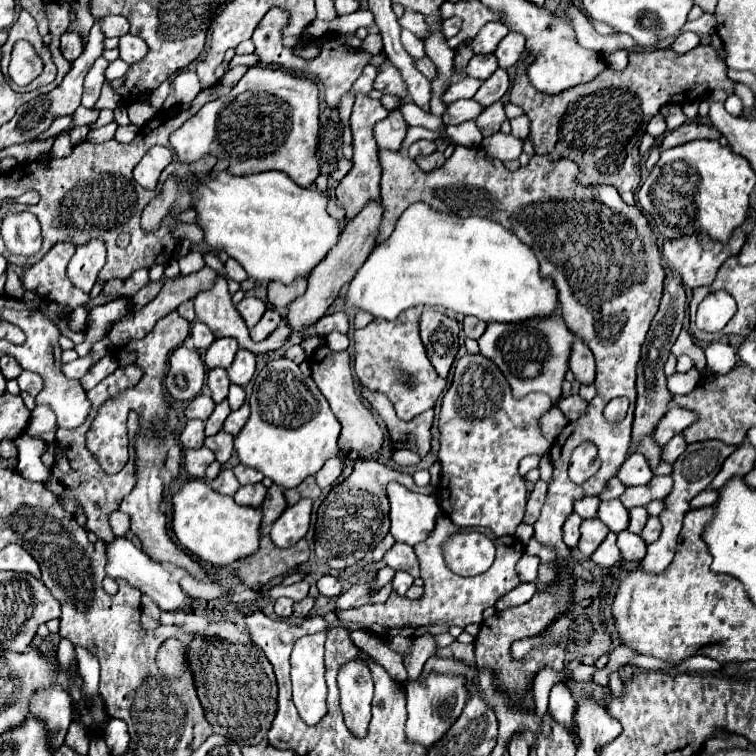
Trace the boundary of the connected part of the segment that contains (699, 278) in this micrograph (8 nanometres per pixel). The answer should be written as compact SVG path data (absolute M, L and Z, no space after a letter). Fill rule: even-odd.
M737 228L737 232L729 238L729 244L715 242L715 240L711 240L705 234L693 234L693 236L683 236L679 240L665 240L661 252L663 252L663 258L667 262L667 268L673 270L673 272L677 272L683 278L683 282L685 282L683 286L687 286L687 288L699 288L699 286L713 284L713 280L715 280L721 264L729 256L733 256L735 252L739 252L741 246L743 246L743 242L745 242L745 232L741 228Z

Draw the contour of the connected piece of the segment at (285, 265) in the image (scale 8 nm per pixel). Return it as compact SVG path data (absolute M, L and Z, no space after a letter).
M219 172L215 178L205 178L195 186L195 210L197 224L205 232L205 242L213 250L225 250L231 258L235 258L249 278L257 282L273 282L281 280L281 284L293 284L297 276L309 276L313 268L329 254L329 250L337 244L341 236L341 224L327 212L329 196L319 192L317 188L301 188L283 174L283 172L261 172L251 176L231 176L227 172Z

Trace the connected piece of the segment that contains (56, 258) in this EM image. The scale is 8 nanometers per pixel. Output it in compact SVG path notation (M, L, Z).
M71 242L55 244L43 256L41 262L37 262L35 266L25 270L23 286L29 292L35 292L35 294L39 294L43 298L55 300L59 304L67 304L67 306L71 306L71 310L77 308L79 304L87 304L89 308L93 308L97 304L105 304L107 300L113 300L115 296L105 298L103 294L99 294L93 300L93 298L89 298L89 294L79 292L79 288L75 288L69 282L69 278L65 274L65 268L67 268L67 262L71 260L73 252L75 252L75 246Z

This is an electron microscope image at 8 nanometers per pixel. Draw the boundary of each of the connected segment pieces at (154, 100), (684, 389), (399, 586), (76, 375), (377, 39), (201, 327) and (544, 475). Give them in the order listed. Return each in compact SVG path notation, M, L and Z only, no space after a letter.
M165 80L160 84L160 86L154 90L150 96L150 104L157 110L163 110L163 103L169 95L170 82Z
M693 368L685 374L673 374L667 378L667 384L669 384L669 390L671 394L689 394L697 384L699 384L699 372Z
M397 572L391 584L393 584L393 590L395 590L399 596L405 596L407 590L411 588L411 584L413 584L413 578L411 578L407 572Z
M88 353L85 357L79 357L78 359L64 364L62 372L71 379L81 379L86 375L93 366L92 355Z
M369 34L365 40L363 40L363 50L369 52L369 54L379 54L383 48L383 42L381 42L381 36L379 34Z
M195 320L191 324L191 338L193 338L197 350L207 350L211 346L211 342L215 340L213 332L203 322L199 322L199 320Z
M545 454L545 456L541 458L539 472L541 472L541 480L545 480L545 482L549 484L549 482L551 482L551 478L553 478L553 464L551 464L551 458L549 458L549 454Z

